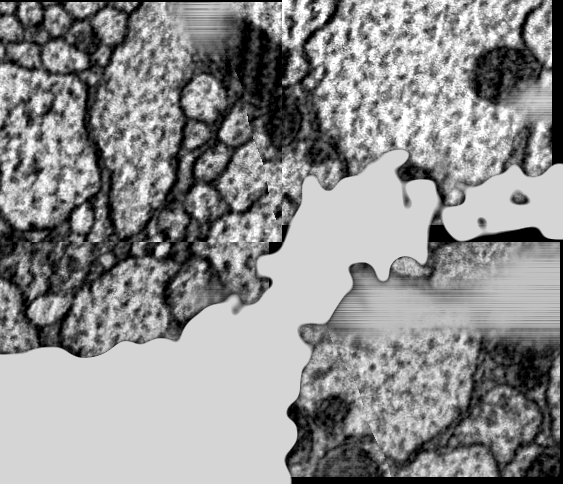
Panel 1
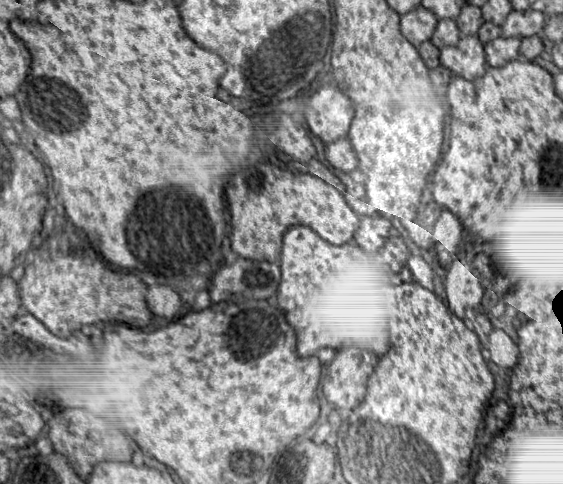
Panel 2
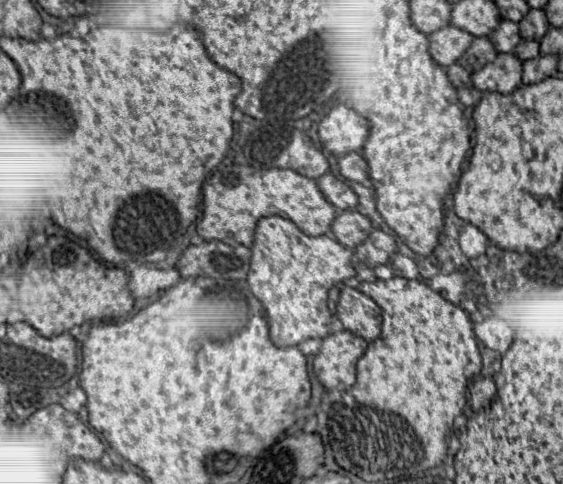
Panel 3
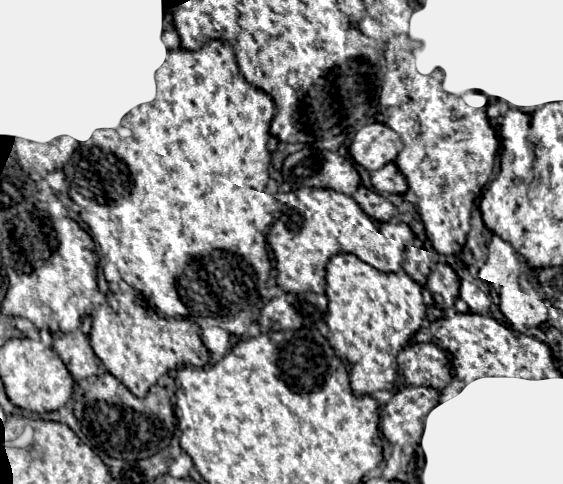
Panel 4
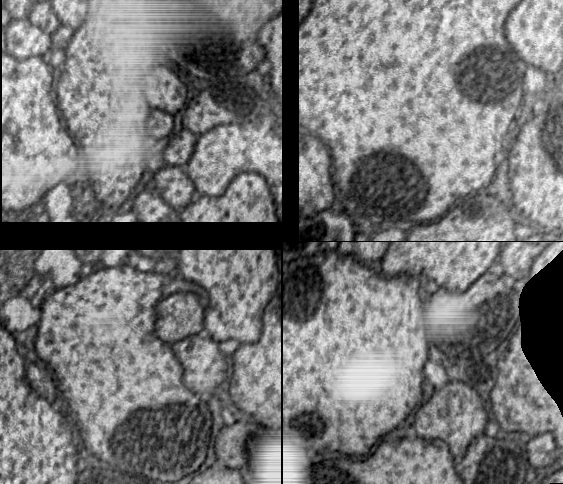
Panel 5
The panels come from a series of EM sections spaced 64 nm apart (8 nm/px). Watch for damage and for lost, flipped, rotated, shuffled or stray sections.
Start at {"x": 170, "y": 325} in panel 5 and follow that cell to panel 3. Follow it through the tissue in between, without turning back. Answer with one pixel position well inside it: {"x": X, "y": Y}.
{"x": 359, "y": 314}

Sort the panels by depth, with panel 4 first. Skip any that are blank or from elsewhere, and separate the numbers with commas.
4, 2, 5, 3, 1

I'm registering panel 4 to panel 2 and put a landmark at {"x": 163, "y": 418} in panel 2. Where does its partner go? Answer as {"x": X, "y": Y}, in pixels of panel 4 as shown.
{"x": 235, "y": 463}

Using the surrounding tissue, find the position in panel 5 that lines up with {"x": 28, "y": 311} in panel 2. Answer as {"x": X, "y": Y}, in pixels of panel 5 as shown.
{"x": 487, "y": 268}

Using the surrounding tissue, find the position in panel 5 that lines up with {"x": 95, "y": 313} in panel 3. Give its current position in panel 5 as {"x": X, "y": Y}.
{"x": 417, "y": 269}

